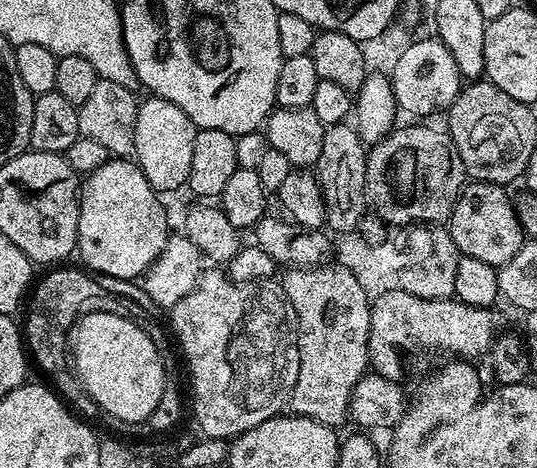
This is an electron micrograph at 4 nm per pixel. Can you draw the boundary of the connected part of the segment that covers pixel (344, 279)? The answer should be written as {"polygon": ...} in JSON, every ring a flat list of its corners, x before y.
{"polygon":[[322,265,319,267,294,267,286,270,280,276,279,282,283,290,287,293,287,297,291,301,291,305,297,314,297,340,299,341,299,377,295,377,295,389,289,398,288,410,295,415,302,415,303,417,311,417,315,421,319,421,323,425,337,429,340,428,341,422,346,422,349,413,349,398,355,389,355,385,361,378,367,374,369,367,369,330,371,329,371,313,369,312,371,306,371,299,363,291,359,281,353,276,352,272,346,267,340,265]]}

